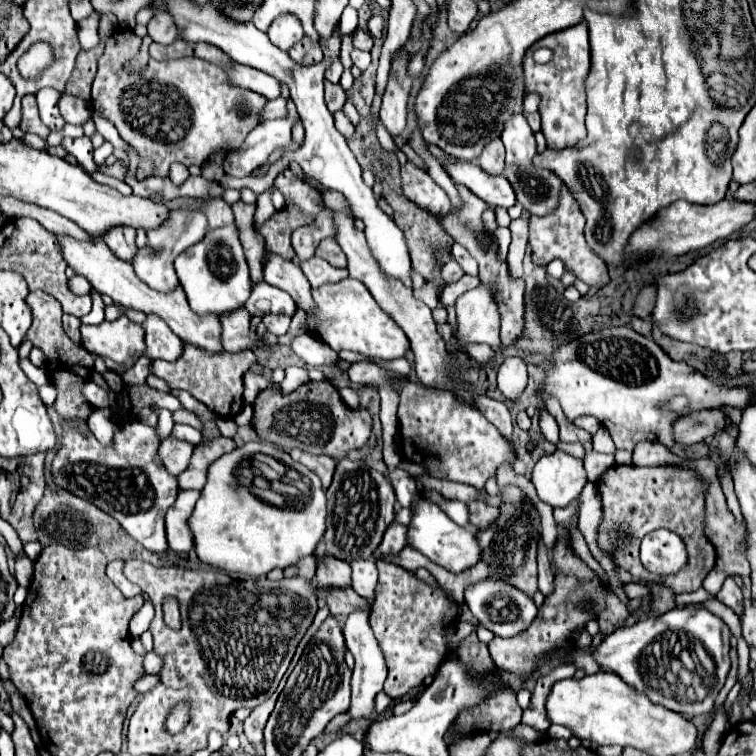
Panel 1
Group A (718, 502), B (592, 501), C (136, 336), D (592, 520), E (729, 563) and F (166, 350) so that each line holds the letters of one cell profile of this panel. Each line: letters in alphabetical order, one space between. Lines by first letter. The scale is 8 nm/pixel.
A E
B D
C
F

